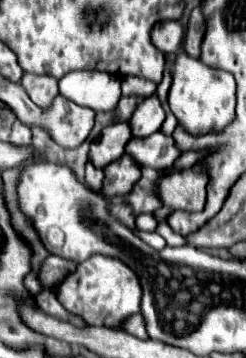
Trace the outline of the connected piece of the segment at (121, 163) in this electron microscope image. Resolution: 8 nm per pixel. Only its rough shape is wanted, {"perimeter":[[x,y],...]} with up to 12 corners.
{"perimeter":[[130,154],[110,162],[102,194],[128,194],[140,178],[140,164]]}

